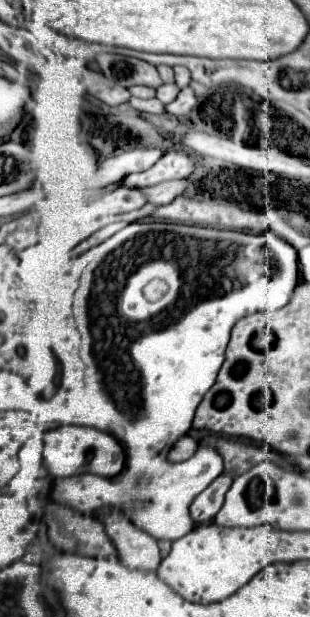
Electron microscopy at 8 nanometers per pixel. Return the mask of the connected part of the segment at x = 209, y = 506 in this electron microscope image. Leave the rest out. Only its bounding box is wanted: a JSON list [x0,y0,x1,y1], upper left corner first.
[190,474,234,524]

